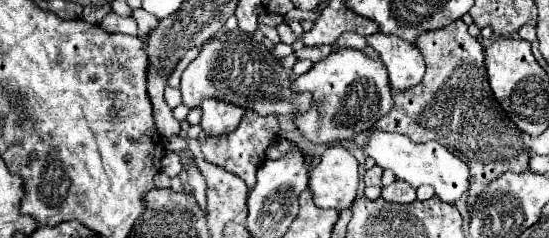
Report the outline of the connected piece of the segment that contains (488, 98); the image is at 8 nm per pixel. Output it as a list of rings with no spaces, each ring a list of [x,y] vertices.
[[[456,19],[452,25],[438,29],[438,31],[428,31],[422,33],[416,41],[416,47],[424,55],[426,63],[426,75],[422,83],[416,87],[398,93],[394,91],[394,107],[388,115],[384,115],[372,129],[380,131],[394,131],[410,137],[416,143],[426,143],[426,141],[438,141],[442,143],[450,153],[454,153],[458,159],[462,159],[470,167],[470,191],[468,191],[468,205],[476,203],[478,195],[486,185],[502,175],[504,171],[526,171],[528,169],[528,159],[530,153],[522,141],[522,131],[508,119],[506,111],[500,107],[496,97],[492,95],[492,89],[488,85],[488,75],[484,67],[484,49],[468,33],[468,25],[462,19]]]

